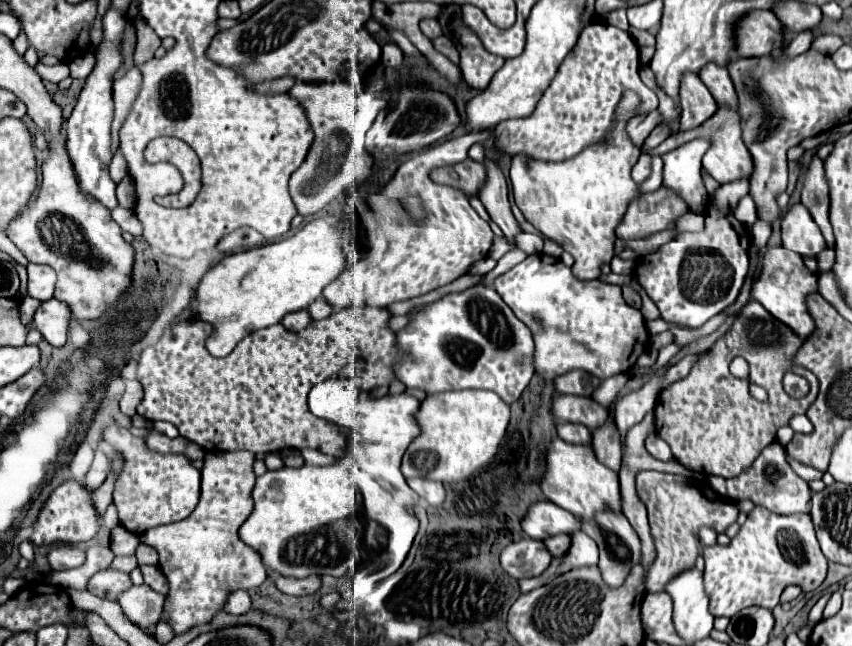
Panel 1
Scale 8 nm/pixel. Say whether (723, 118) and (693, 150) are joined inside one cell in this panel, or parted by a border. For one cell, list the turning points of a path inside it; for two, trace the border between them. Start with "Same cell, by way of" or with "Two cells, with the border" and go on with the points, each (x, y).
Two cells, with the border (684, 140), (693, 138), (704, 138), (711, 141), (711, 147), (706, 151), (706, 154), (702, 159), (703, 171)

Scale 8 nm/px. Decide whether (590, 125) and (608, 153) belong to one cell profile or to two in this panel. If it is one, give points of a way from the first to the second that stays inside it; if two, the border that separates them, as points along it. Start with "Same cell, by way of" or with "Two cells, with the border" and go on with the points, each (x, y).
Two cells, with the border (566, 161), (576, 157), (578, 153), (582, 153), (588, 147), (603, 145), (609, 140), (609, 136), (611, 136), (618, 122), (617, 110), (621, 100)

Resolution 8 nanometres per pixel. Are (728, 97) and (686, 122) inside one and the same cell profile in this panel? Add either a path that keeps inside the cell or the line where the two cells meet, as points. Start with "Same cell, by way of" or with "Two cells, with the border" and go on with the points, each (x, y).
Two cells, with the border (699, 74), (700, 79), (708, 88), (708, 91), (710, 91), (710, 93), (714, 96), (714, 99), (716, 100), (716, 103), (719, 105), (719, 107)

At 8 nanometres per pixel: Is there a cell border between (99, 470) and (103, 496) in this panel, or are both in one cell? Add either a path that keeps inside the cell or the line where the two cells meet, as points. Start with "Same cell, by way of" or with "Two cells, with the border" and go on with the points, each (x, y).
Two cells, with the border (95, 491), (98, 490), (100, 488), (100, 485), (102, 485), (102, 483), (107, 479), (109, 472)

